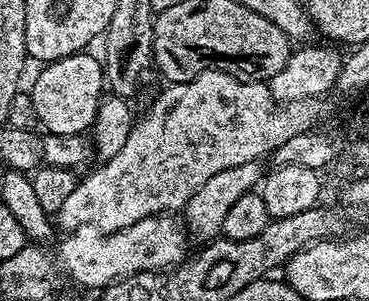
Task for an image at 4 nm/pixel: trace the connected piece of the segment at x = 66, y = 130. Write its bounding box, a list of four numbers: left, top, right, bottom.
[29,53,105,135]

